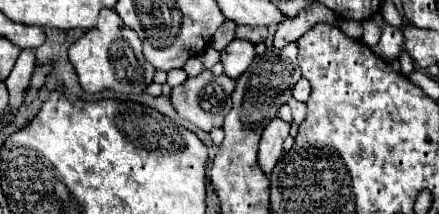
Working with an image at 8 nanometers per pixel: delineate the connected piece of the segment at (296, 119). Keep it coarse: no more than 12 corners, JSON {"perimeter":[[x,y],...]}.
{"perimeter":[[288,100],[294,124],[306,118],[306,104]]}

